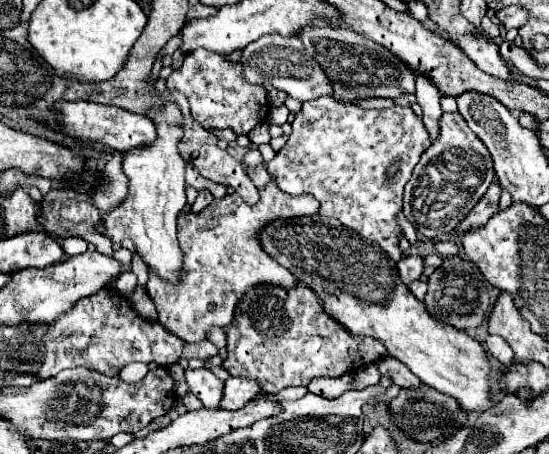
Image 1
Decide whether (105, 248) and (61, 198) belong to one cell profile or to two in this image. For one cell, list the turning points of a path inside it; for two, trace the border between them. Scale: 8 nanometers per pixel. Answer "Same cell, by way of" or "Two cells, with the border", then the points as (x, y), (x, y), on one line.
Same cell, by way of (93, 238), (89, 220), (78, 217), (74, 206)

